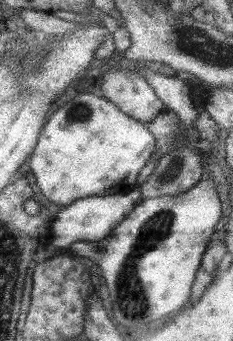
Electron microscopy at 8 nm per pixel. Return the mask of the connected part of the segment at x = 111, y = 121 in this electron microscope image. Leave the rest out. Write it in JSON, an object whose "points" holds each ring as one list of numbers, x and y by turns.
{"points":[[86,90,61,104,62,106,52,112,50,119,45,122,30,156,30,170,36,176,40,192,48,200,68,206,84,196,114,194,114,190,118,192,130,174,138,175,151,158,156,140,148,124,128,116,116,103,112,103,97,92]]}

